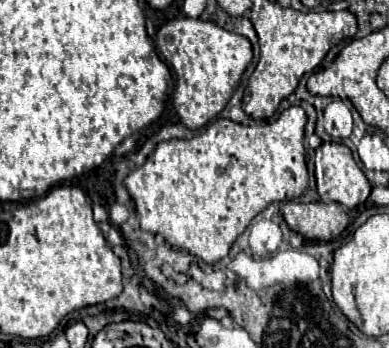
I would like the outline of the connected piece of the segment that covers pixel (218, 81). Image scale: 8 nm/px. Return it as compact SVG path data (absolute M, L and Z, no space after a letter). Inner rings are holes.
M179 18L167 22L157 32L155 44L159 54L177 74L173 104L181 122L191 130L205 126L227 106L245 68L253 60L251 42L245 36L199 18Z

